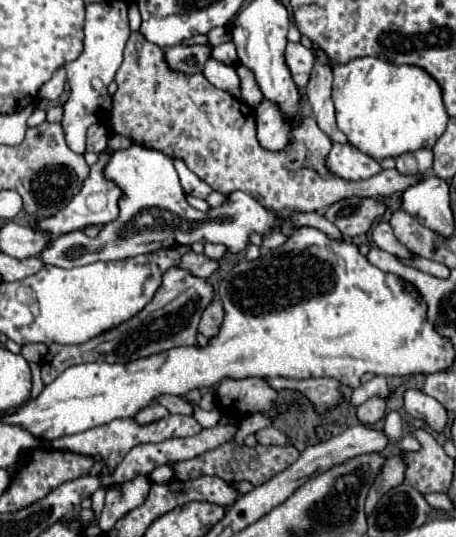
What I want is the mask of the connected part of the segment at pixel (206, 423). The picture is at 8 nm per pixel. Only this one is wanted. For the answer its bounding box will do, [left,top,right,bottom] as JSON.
[194,405,222,427]

